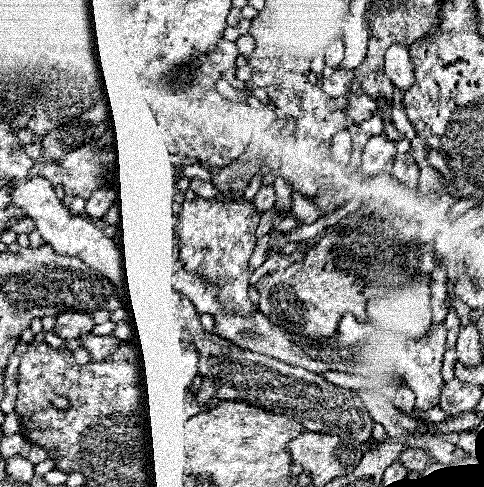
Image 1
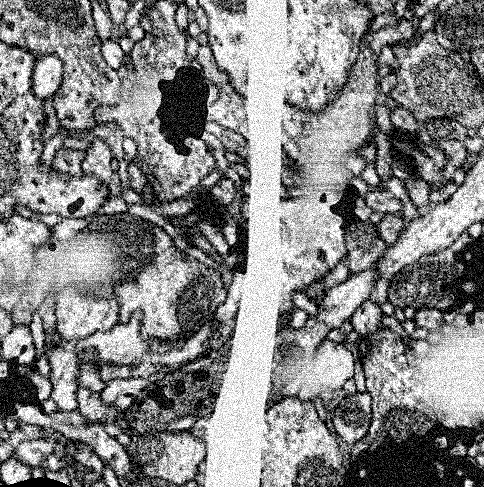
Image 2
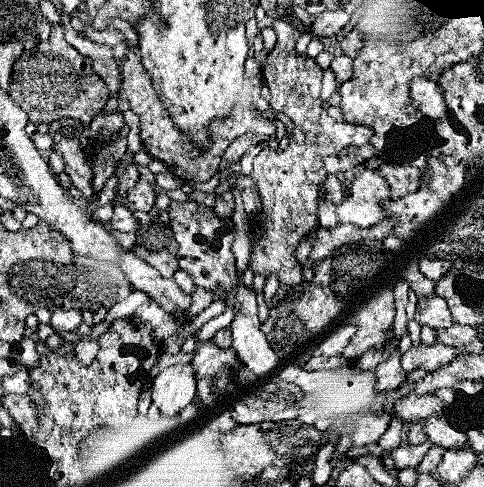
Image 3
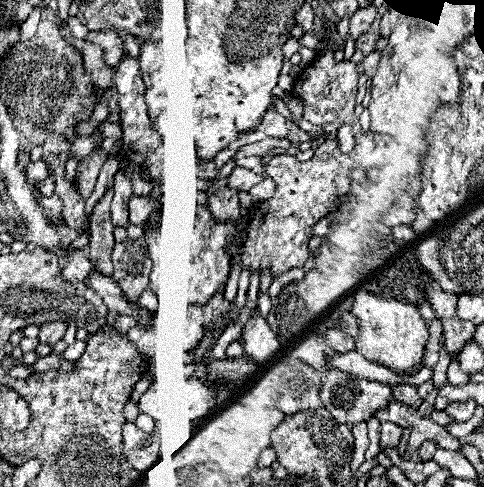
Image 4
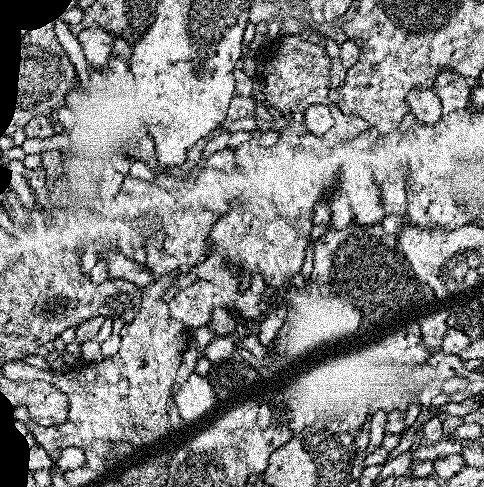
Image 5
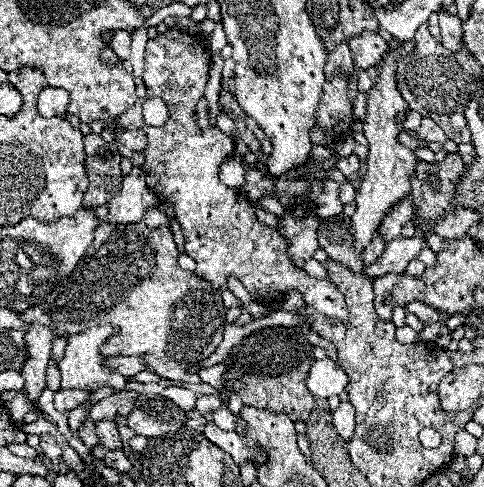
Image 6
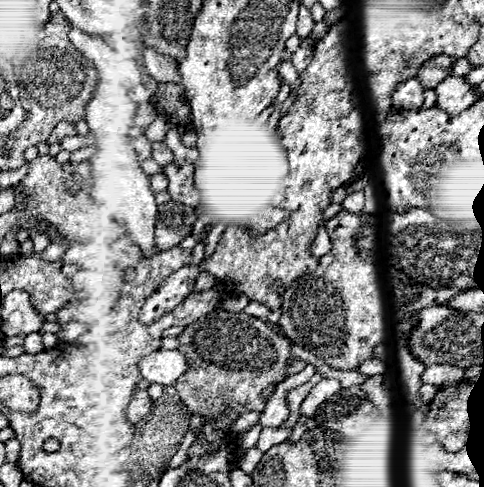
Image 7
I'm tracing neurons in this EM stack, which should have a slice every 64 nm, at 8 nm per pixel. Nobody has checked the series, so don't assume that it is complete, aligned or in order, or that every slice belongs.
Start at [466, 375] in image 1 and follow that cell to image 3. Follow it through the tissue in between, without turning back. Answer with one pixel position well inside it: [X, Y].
[459, 334]

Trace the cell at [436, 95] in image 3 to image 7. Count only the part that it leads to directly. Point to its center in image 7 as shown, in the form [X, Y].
[408, 96]

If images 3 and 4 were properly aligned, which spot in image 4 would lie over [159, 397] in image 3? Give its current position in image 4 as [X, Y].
[151, 406]

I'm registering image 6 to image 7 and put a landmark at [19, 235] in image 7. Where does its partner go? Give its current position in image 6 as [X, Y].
[479, 227]

